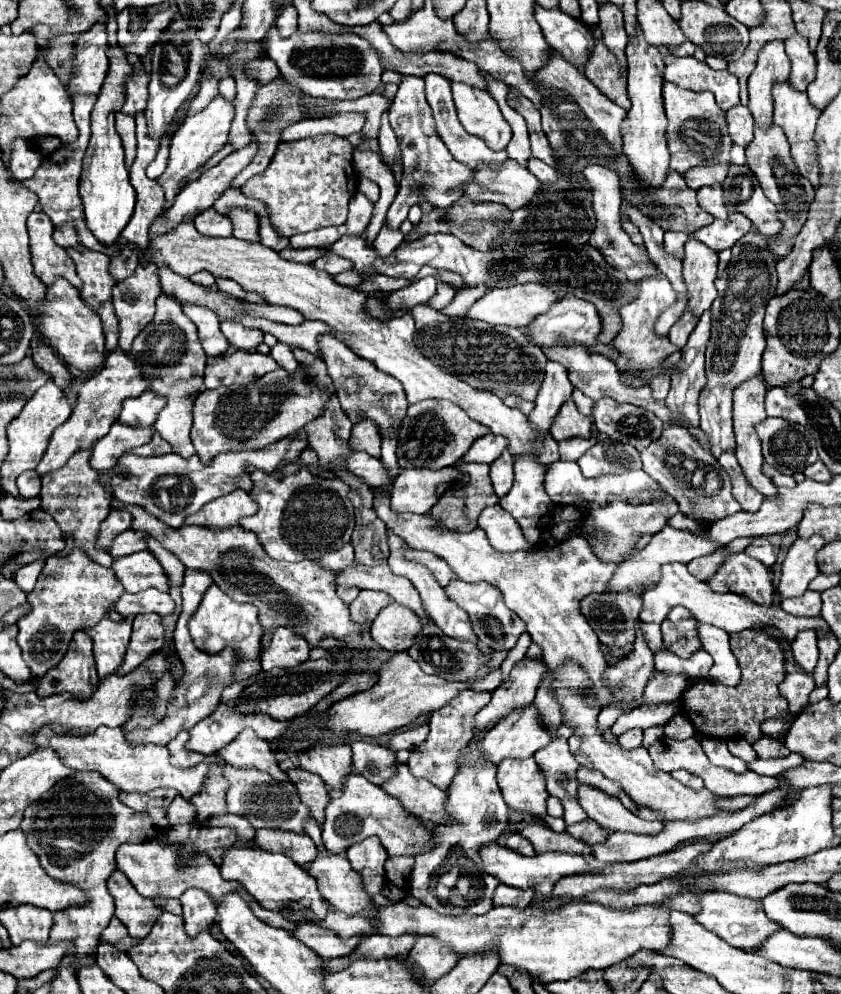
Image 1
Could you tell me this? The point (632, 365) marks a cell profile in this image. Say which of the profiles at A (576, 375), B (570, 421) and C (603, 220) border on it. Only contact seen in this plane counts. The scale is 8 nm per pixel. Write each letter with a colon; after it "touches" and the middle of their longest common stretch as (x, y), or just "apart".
A: touches (624, 382)
B: apart
C: touches (649, 276)

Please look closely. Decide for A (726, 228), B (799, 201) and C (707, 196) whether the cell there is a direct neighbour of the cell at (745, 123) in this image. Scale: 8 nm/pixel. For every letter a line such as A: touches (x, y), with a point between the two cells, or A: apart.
A: apart
B: touches (752, 139)
C: apart

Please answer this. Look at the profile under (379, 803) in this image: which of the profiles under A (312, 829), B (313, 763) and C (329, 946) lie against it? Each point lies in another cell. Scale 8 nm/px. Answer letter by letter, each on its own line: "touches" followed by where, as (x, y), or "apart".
A: touches (322, 839)
B: touches (343, 784)
C: apart

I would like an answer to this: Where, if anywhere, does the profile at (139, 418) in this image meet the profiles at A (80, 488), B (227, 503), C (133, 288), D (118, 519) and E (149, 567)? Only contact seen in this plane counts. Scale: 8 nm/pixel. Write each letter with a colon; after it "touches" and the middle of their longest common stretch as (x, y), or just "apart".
A: apart
B: apart
C: apart
D: apart
E: apart

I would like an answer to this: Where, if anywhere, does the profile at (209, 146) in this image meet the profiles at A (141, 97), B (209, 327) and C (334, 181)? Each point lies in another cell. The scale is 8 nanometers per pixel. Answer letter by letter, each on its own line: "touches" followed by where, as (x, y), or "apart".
A: apart
B: apart
C: apart

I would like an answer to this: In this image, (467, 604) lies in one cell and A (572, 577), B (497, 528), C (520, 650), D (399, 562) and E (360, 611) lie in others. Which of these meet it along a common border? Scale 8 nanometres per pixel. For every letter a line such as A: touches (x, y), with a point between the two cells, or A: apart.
A: touches (501, 597)
B: apart
C: touches (516, 641)
D: touches (465, 613)
E: apart

